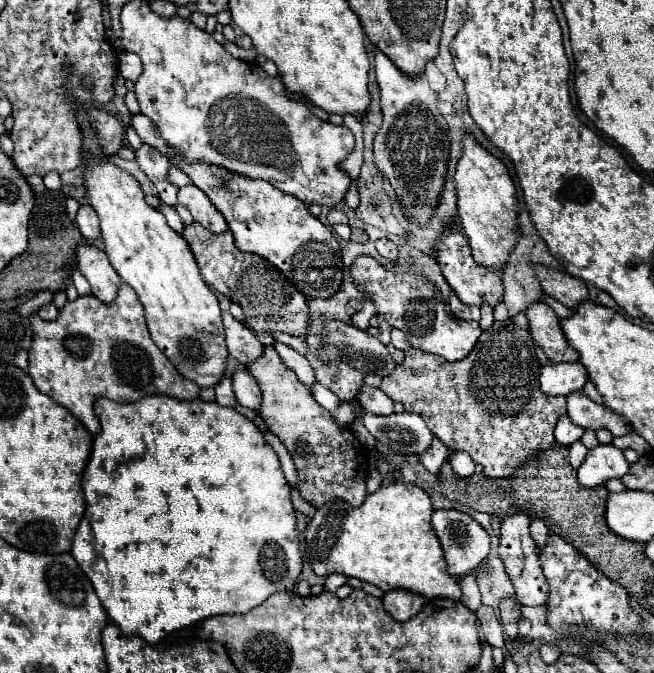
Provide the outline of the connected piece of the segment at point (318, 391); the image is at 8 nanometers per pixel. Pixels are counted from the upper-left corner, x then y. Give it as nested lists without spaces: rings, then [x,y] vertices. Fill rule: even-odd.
[[[314,383],[314,385],[310,387],[310,393],[312,393],[312,397],[314,397],[324,409],[328,409],[328,411],[338,409],[338,401],[340,401],[340,399],[338,399],[330,389],[326,389],[324,385]]]

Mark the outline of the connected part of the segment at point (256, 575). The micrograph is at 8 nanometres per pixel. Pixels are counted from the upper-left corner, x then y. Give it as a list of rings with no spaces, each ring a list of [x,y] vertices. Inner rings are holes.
[[[160,395],[144,397],[136,403],[116,403],[110,399],[98,399],[94,411],[100,419],[102,431],[98,437],[94,437],[92,455],[82,477],[82,489],[88,505],[84,519],[74,535],[70,553],[92,581],[102,607],[106,609],[108,617],[120,627],[122,633],[140,635],[148,643],[158,643],[168,633],[180,631],[196,621],[216,615],[248,613],[250,609],[262,605],[270,595],[294,589],[302,571],[302,553],[300,537],[296,531],[296,515],[290,501],[290,487],[282,473],[276,451],[272,449],[272,445],[268,445],[262,431],[250,419],[246,419],[234,409],[220,407],[218,403],[186,403]]]

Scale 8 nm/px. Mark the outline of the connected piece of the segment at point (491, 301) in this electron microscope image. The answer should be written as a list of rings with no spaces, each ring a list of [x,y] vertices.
[[[458,225],[446,229],[442,241],[438,243],[438,263],[440,263],[442,275],[446,277],[448,285],[452,287],[452,291],[458,295],[458,299],[464,305],[482,307],[484,303],[488,303],[494,309],[502,301],[502,297],[504,297],[502,279],[498,277],[498,273],[494,269],[486,269],[486,267],[474,263],[472,253],[470,253],[470,247],[468,247],[468,241],[462,235],[462,229]]]

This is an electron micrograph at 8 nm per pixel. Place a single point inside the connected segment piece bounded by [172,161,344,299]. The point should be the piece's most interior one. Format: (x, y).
(265, 221)

